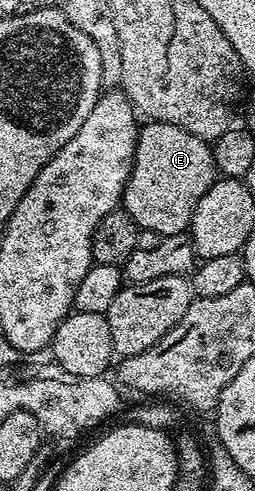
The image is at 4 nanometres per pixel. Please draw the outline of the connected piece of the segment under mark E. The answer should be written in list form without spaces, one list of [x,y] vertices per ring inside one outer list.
[[[149,121],[140,128],[137,136],[137,159],[133,163],[133,173],[125,187],[124,210],[137,222],[138,228],[155,230],[161,236],[180,235],[190,226],[193,211],[203,193],[215,182],[215,168],[210,144],[197,139],[181,127],[170,123]]]

